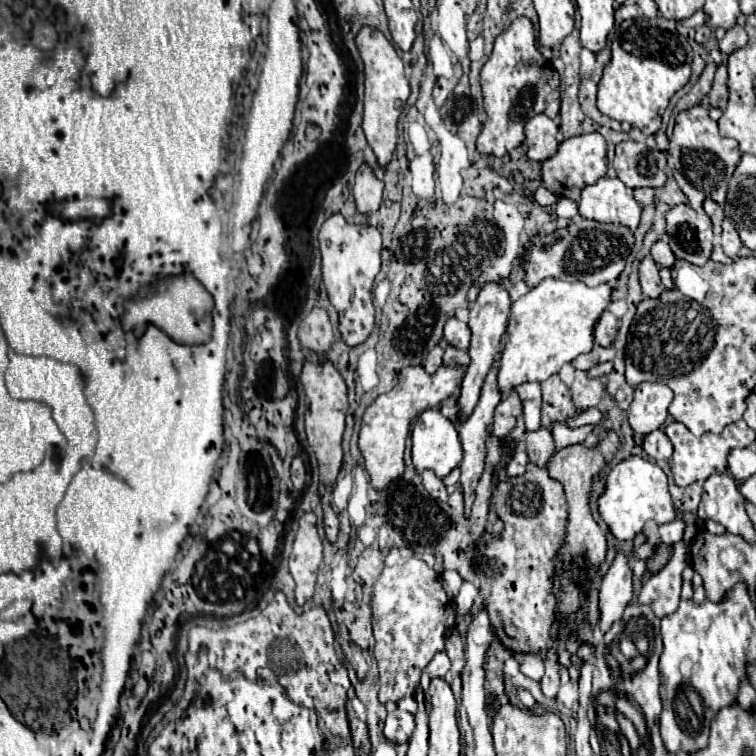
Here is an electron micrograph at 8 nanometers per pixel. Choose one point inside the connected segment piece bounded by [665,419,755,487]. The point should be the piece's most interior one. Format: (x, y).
(694, 458)

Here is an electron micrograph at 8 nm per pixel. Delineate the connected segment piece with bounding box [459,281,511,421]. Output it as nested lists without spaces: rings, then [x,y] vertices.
[[[493,281],[493,283],[485,283],[479,291],[477,301],[471,307],[471,319],[469,319],[469,327],[471,327],[471,345],[469,345],[469,357],[471,363],[465,371],[465,379],[461,383],[461,397],[459,397],[459,419],[467,419],[471,415],[471,411],[475,409],[477,401],[479,401],[479,393],[485,381],[485,375],[489,371],[489,367],[495,361],[495,355],[499,355],[501,349],[501,337],[507,329],[507,321],[509,321],[509,309],[511,309],[511,299],[509,299],[509,291],[505,289],[505,285],[501,281]]]

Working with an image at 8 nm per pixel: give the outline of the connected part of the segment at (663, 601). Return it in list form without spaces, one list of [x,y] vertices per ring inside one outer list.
[[[683,541],[673,545],[673,555],[669,563],[649,579],[645,579],[643,589],[639,593],[639,603],[647,603],[653,607],[657,617],[671,615],[681,597],[681,571],[687,565],[687,545]]]

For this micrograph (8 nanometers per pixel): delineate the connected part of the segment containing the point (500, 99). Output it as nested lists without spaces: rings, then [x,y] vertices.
[[[517,17],[495,39],[493,53],[481,69],[483,107],[487,111],[487,121],[477,139],[479,153],[503,157],[525,141],[527,119],[539,113],[551,119],[559,115],[561,75],[557,71],[547,71],[547,69],[549,69],[549,59],[545,59],[537,47],[535,25],[527,17]]]

